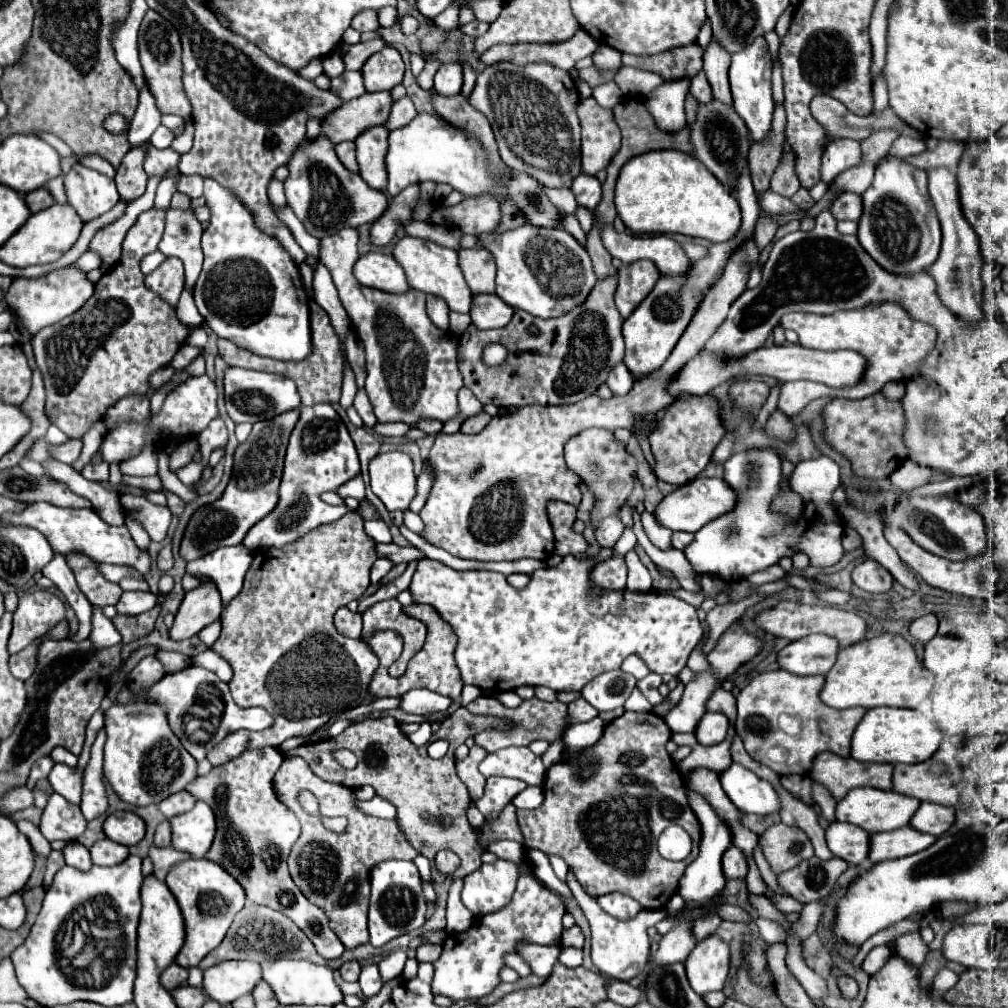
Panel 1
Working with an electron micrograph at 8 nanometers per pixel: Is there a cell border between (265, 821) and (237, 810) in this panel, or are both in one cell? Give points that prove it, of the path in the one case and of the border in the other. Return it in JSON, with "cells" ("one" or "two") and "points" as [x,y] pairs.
{"cells":"one","points":[[257,816]]}

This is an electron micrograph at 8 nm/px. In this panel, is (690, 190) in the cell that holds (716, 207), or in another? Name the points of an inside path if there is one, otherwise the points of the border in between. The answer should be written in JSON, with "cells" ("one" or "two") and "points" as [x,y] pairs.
{"cells":"one","points":[[699,209]]}

